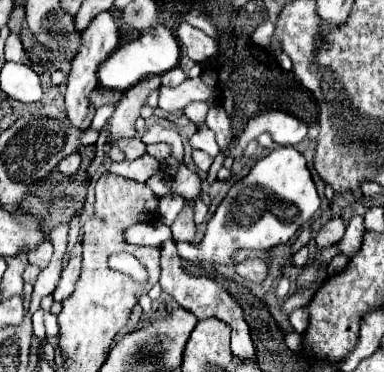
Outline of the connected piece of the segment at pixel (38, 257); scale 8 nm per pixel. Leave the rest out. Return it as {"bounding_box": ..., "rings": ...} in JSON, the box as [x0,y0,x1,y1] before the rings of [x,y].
{"bounding_box":[28,243,54,269],"rings":[[[42,243],[36,251],[30,251],[28,263],[38,265],[40,269],[44,269],[44,267],[48,267],[48,263],[50,263],[50,259],[52,259],[52,251],[54,251],[54,247],[52,247],[50,243]]]}

